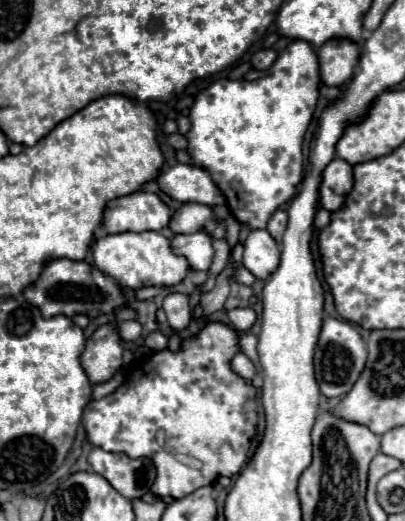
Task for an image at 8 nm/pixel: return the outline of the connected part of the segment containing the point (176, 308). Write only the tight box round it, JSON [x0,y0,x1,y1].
[162,294,192,332]

